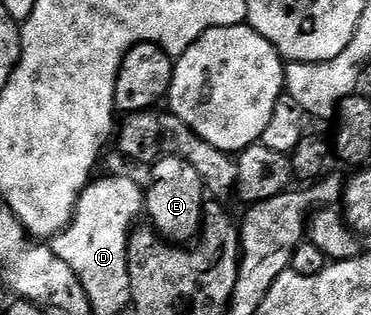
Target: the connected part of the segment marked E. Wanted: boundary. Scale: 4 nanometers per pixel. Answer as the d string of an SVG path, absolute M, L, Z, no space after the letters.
M161 158L152 163L150 186L144 191L144 213L149 213L152 229L170 244L189 244L200 235L201 217L207 209L207 191L199 172L185 158Z

